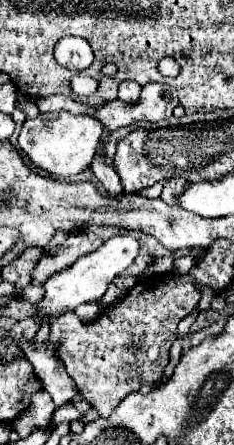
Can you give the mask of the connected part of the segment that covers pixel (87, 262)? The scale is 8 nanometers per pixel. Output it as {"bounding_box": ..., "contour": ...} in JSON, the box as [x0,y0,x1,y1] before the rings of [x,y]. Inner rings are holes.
{"bounding_box":[36,235,140,319],"contour":[[[114,235],[110,237],[106,243],[102,243],[96,251],[80,257],[70,269],[60,271],[56,275],[52,275],[46,283],[44,283],[44,299],[40,303],[36,303],[38,307],[38,315],[48,315],[50,319],[56,319],[58,315],[66,313],[66,311],[74,311],[80,303],[90,303],[100,299],[108,285],[114,281],[116,275],[120,275],[126,267],[132,265],[132,261],[138,257],[140,253],[140,243],[138,239],[130,237],[130,235]]]}

